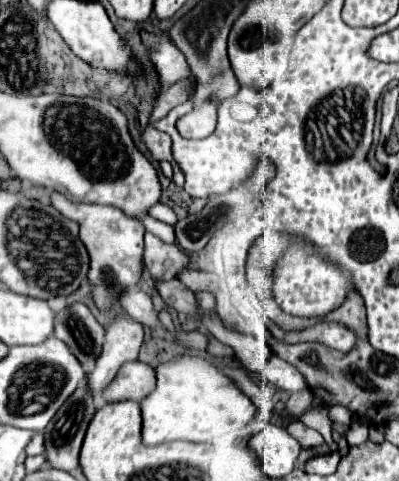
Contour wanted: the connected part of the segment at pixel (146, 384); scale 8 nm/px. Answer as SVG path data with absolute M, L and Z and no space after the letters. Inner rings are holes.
M136 360L124 364L118 370L116 378L102 392L102 398L106 402L122 402L122 400L140 402L154 390L154 386L156 386L154 370L148 364Z

